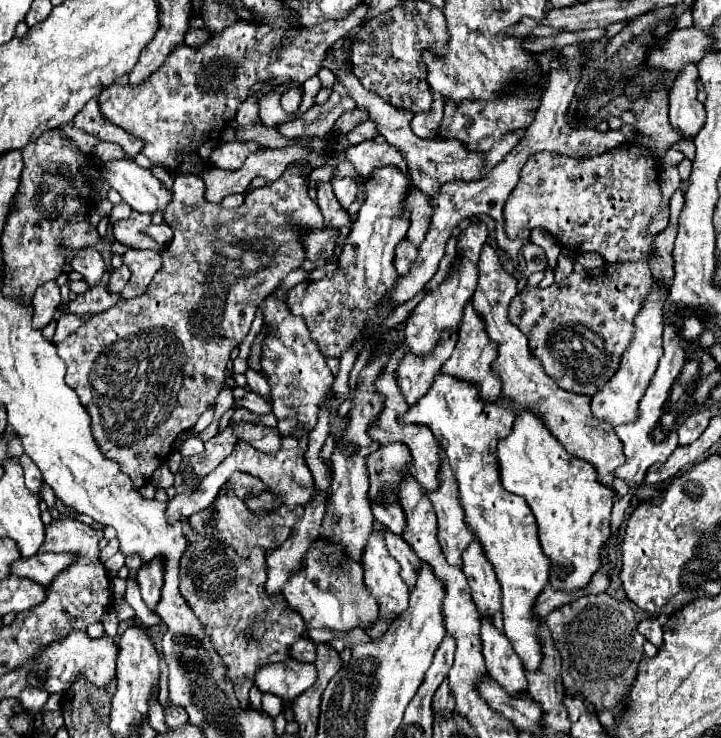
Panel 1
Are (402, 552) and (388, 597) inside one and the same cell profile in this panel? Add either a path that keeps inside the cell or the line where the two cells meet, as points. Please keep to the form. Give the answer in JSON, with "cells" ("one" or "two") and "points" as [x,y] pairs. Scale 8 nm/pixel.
{"cells":"two","points":[[374,530],[379,531],[383,535],[385,545],[391,557],[395,558],[396,562],[399,562],[401,577],[410,590]]}

